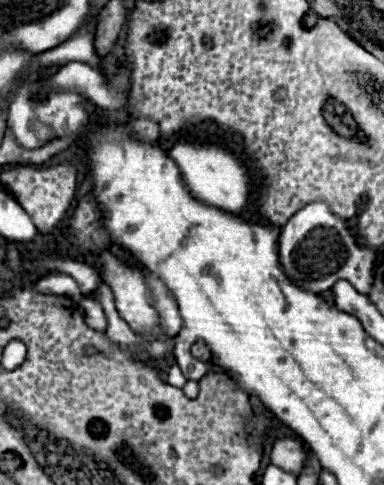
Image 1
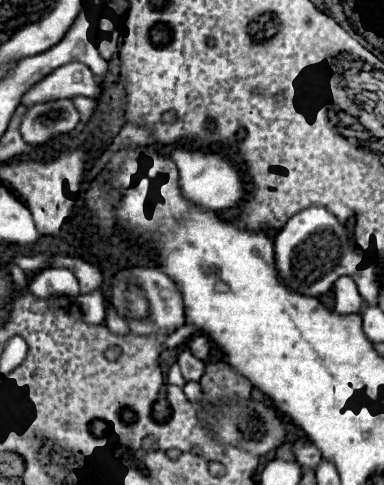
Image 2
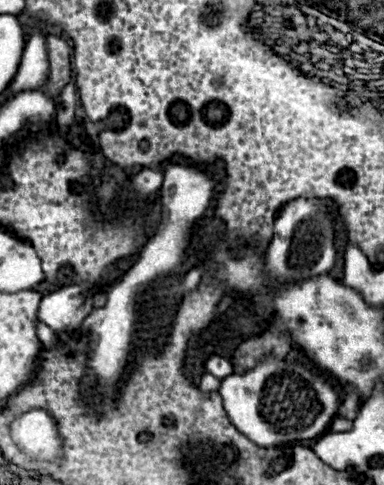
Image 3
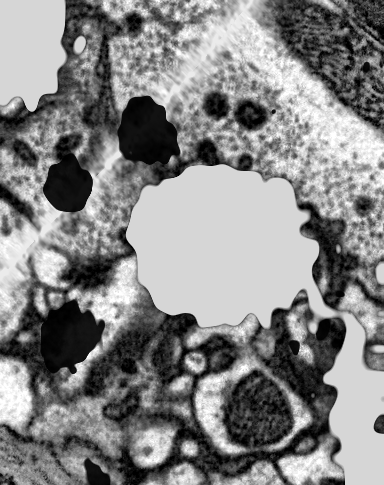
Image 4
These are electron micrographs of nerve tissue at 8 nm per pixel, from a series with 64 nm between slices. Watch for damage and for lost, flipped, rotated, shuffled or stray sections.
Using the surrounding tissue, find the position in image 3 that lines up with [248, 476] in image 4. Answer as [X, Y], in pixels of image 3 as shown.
[293, 466]

